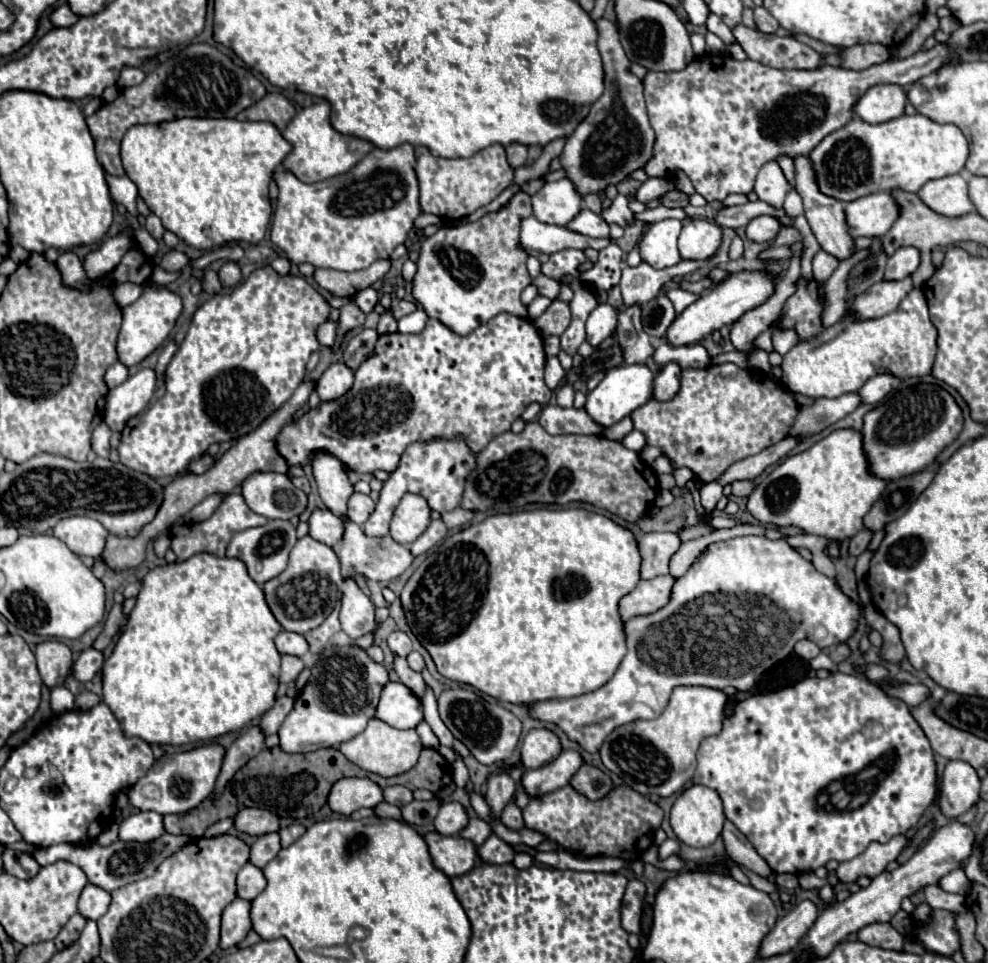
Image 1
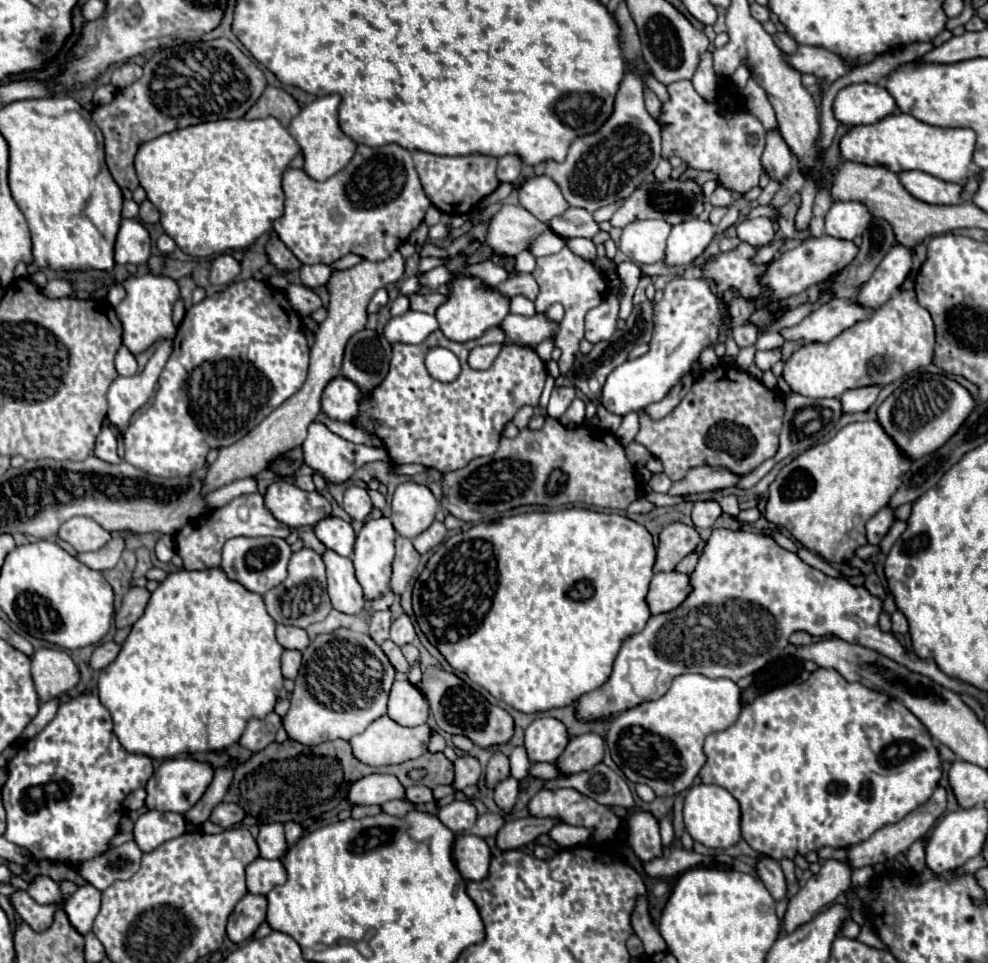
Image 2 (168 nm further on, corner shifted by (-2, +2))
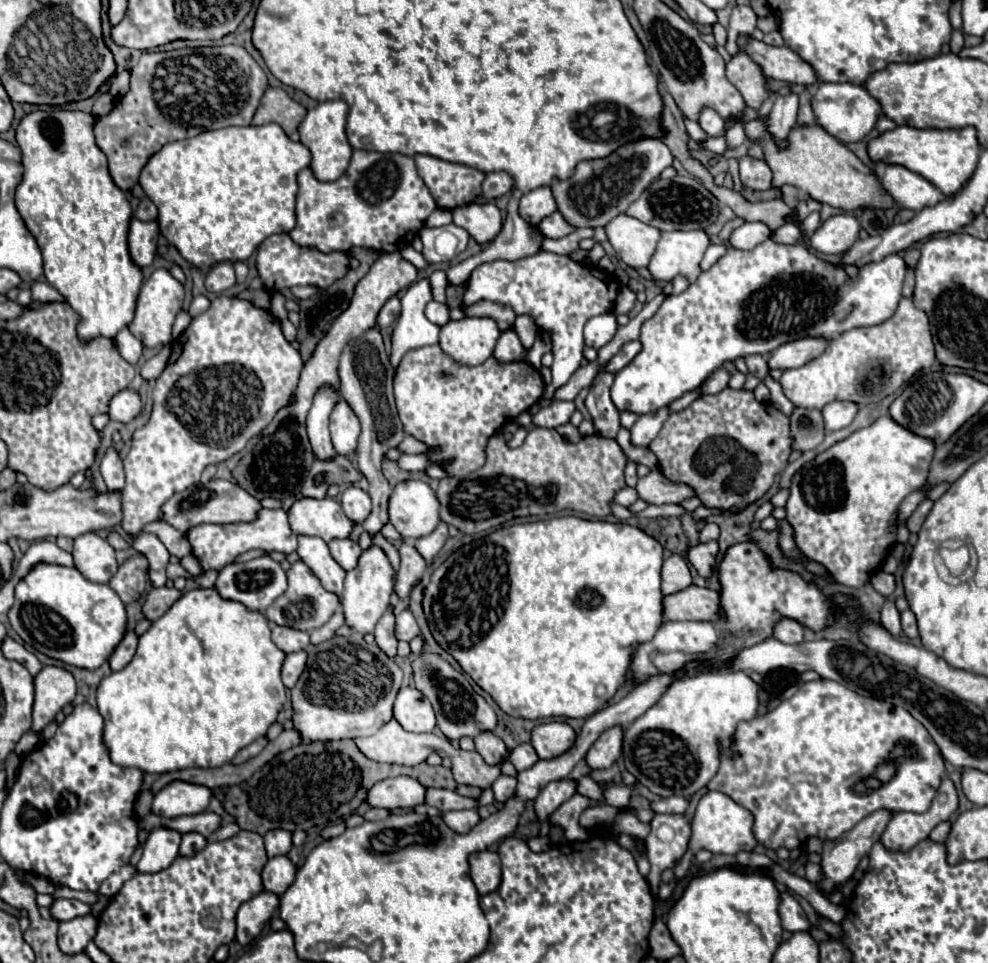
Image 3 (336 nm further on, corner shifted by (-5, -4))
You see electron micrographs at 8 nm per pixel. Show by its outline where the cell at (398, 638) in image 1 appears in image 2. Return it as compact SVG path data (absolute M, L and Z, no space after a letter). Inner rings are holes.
M402 613L398 619L392 621L392 627L390 627L390 639L396 643L396 645L406 645L406 643L412 643L416 637L416 631L414 631L414 625L410 621L410 617L406 613Z

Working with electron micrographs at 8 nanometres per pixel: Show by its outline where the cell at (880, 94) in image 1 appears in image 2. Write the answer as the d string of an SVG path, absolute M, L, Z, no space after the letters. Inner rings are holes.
M854 83L838 91L832 111L836 121L848 127L870 125L888 117L896 109L892 95L882 85Z

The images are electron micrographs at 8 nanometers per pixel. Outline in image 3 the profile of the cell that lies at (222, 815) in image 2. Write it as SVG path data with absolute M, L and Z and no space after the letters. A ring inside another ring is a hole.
M203 811L199 815L187 815L187 817L177 817L167 821L167 827L177 829L179 833L189 833L189 831L197 831L201 835L211 835L213 831L217 831L221 827L221 817L213 811Z

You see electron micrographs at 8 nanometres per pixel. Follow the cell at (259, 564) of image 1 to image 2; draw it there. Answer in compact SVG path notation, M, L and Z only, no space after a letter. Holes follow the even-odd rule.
M236 537L226 541L222 549L222 563L220 569L226 573L228 579L242 583L248 591L254 591L258 595L264 595L270 591L270 587L276 587L286 579L286 565L290 559L292 551L290 545L284 539L278 537Z

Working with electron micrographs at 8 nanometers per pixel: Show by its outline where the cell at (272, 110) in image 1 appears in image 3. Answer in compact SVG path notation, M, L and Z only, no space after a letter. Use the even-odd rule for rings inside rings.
M269 87L261 99L261 105L257 107L251 125L277 123L287 135L291 135L293 131L297 131L297 125L303 121L305 113L307 111L299 103L295 103L283 89Z

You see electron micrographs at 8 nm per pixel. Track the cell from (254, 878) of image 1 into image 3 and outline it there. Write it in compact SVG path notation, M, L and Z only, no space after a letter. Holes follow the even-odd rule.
M271 857L261 873L265 891L281 895L293 883L295 871L295 865L287 857Z

